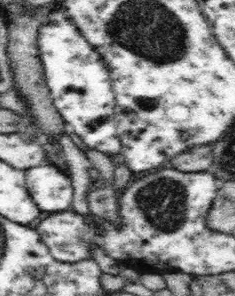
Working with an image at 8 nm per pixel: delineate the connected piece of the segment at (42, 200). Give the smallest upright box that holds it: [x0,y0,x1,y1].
[25,163,74,213]

